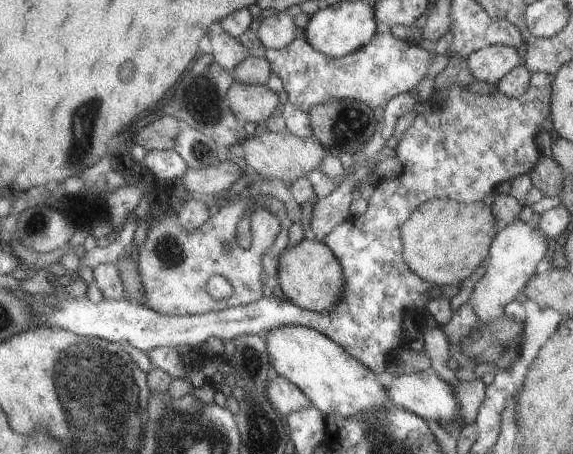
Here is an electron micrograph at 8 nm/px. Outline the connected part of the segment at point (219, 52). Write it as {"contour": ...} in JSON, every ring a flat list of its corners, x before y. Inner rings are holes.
{"contour":[[226,32,210,35,210,43,212,43,211,56,225,70,233,70,250,56,250,50,240,42,239,38,232,37]]}

